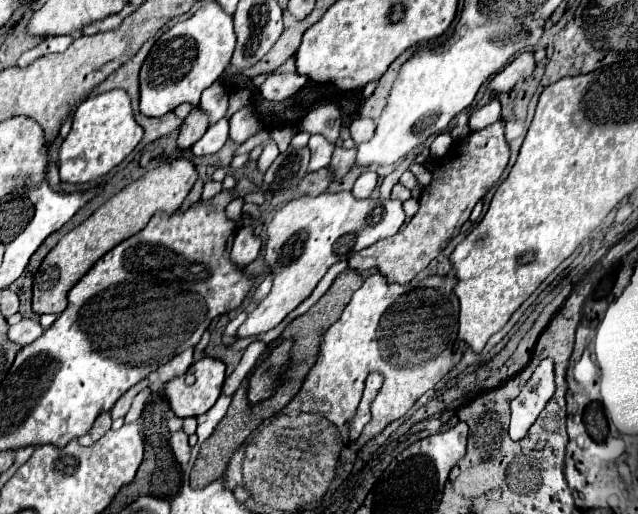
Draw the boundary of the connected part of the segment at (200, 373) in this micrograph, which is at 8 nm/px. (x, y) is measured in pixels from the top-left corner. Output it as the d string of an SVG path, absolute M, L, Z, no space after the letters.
M202 358L194 366L196 384L188 386L184 382L184 376L174 378L166 384L166 398L170 402L170 408L176 416L188 418L188 416L200 416L208 412L214 402L220 396L222 382L226 378L224 362L216 358Z

